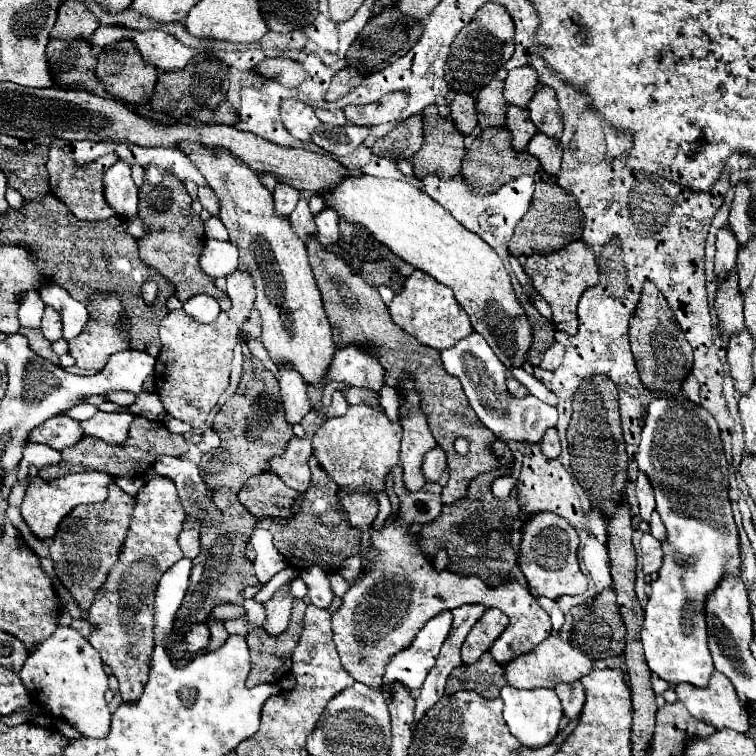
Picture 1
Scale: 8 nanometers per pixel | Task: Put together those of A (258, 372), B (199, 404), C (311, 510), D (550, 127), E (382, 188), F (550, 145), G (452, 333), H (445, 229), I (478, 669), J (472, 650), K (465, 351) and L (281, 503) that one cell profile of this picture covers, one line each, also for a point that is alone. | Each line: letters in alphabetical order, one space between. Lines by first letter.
A
B
C
D
E H
F
G
I
J
K
L

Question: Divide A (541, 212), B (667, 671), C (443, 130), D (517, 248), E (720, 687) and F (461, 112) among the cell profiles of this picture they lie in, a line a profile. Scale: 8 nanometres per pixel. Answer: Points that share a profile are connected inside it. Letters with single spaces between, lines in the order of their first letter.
A D
B
C
E
F

